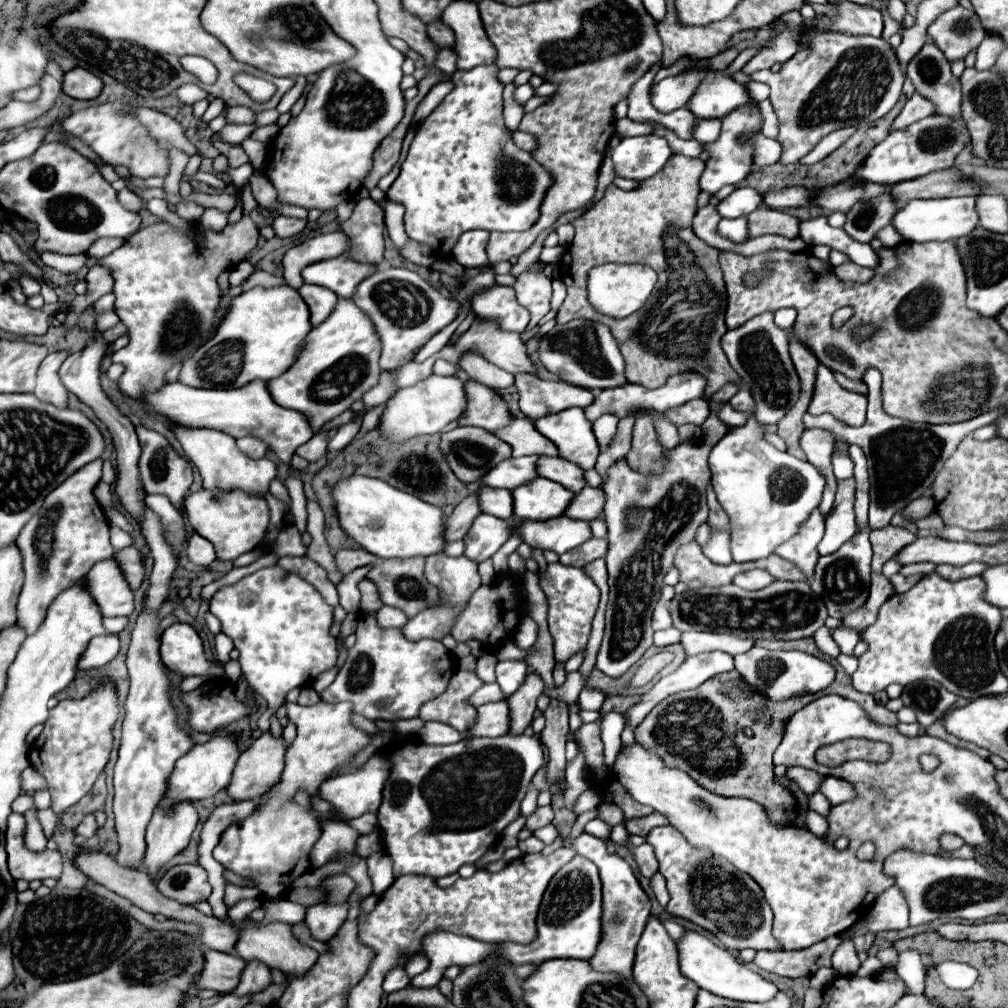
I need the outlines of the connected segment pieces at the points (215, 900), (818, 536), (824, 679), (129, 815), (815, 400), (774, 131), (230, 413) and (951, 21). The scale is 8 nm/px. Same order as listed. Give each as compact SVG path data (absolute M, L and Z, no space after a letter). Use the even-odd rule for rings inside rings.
M244 800L244 802L236 802L236 804L222 804L222 806L216 806L210 814L210 818L204 822L202 826L202 832L200 832L200 846L198 846L198 864L208 872L208 880L210 880L210 886L212 886L212 894L208 898L212 910L214 910L214 916L216 918L224 918L226 912L228 912L228 906L224 904L224 886L226 886L226 880L222 876L224 872L224 866L218 864L214 858L212 858L212 850L214 846L218 844L222 832L236 820L242 820L246 818L250 812L252 812L254 804Z
M814 508L810 518L800 526L798 534L786 540L784 544L780 544L776 548L776 554L798 564L798 568L802 568L802 572L806 572L808 578L812 578L814 564L820 558L816 546L822 540L822 536L824 536L824 516L820 508Z
M750 648L748 652L734 656L734 664L738 672L762 694L770 696L772 700L784 700L792 696L802 696L802 694L812 694L824 690L830 682L834 682L834 668L806 652L798 650L766 650L766 648Z
M148 506L142 514L142 534L150 546L154 568L150 574L150 588L148 598L144 602L144 610L140 612L134 632L132 632L132 644L128 648L126 666L130 672L130 694L124 704L124 724L122 724L122 742L118 752L118 762L114 766L114 818L116 818L116 840L118 840L118 854L114 860L132 870L140 870L142 858L146 852L144 832L152 818L154 808L158 806L158 800L162 792L166 790L166 780L180 756L184 756L196 742L190 738L190 734L178 724L176 708L170 700L170 678L168 670L164 668L160 654L158 654L158 642L160 642L160 618L158 610L170 596L170 584L174 570L178 566L178 556L174 554L174 548L166 542L162 534L162 524Z
M820 364L816 368L814 394L812 394L808 412L810 414L830 412L838 420L850 426L862 426L866 422L866 396L844 390L834 380L834 374Z
M769 99L757 103L763 118L762 133L769 138L776 139L778 135L778 120Z
M252 380L250 384L236 390L200 390L186 384L166 384L162 390L146 396L146 408L158 416L168 418L174 424L190 424L192 428L218 428L234 438L256 436L272 448L277 457L289 464L298 446L314 436L308 416L296 410L278 406L262 380Z
M962 8L962 12L944 12L928 28L934 44L944 52L948 62L964 60L972 50L980 46L986 32L980 24L978 14Z

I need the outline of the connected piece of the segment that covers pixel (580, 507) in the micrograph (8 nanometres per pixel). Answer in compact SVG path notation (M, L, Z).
M586 486L570 502L570 508L566 510L566 516L578 518L578 520L596 520L596 516L602 516L604 502L606 502L606 494L604 494L602 488Z

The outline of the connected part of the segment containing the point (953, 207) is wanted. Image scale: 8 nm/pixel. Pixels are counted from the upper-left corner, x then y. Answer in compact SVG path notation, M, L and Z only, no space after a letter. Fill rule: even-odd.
M976 196L942 198L942 200L912 200L906 208L898 210L892 218L892 226L902 234L906 242L930 242L930 240L952 240L970 234L978 226Z

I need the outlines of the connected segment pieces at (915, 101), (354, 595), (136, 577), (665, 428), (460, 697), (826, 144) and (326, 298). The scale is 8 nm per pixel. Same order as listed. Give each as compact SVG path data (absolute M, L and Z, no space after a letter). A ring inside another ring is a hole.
M914 92L914 96L906 102L906 106L904 106L904 110L898 114L898 118L894 120L894 124L892 124L892 128L906 128L906 126L910 126L912 122L918 122L920 118L926 118L926 116L930 116L930 114L934 114L934 104L928 100L928 98L924 98L924 96L920 96L918 92Z
M358 568L354 572L350 572L348 576L344 576L344 580L338 584L338 594L340 594L340 606L346 612L358 612L358 604L360 604L360 596L358 596L358 582L366 576L370 568Z
M128 546L128 548L120 550L114 558L120 560L120 566L122 566L122 570L124 570L124 574L128 578L128 582L130 582L130 588L134 588L134 590L140 588L140 584L146 578L144 558L142 558L140 550L134 548L134 546Z
M650 410L650 412L646 412L648 416L656 416L656 422L654 422L654 426L656 426L656 430L658 430L658 440L660 440L660 444L664 446L664 448L674 448L678 442L680 442L680 438L678 438L678 428L668 420L668 418L664 418L664 416L660 416L660 412L654 412L654 410Z
M456 670L450 678L448 688L434 700L420 708L422 720L438 720L454 726L458 732L466 734L470 720L474 720L476 708L466 704L468 696L482 686L482 680L468 670Z
M850 126L850 128L840 128L840 130L830 132L830 134L824 136L824 138L814 146L814 150L812 150L810 154L806 154L800 162L802 162L802 164L816 164L816 162L824 160L830 152L834 152L838 146L842 146L854 132L856 132L854 126Z
M304 284L300 288L302 298L306 300L308 308L310 308L310 322L314 326L318 326L326 316L330 316L330 312L334 310L334 304L338 302L338 296L334 296L334 292L330 292L324 286L314 286L314 284Z

